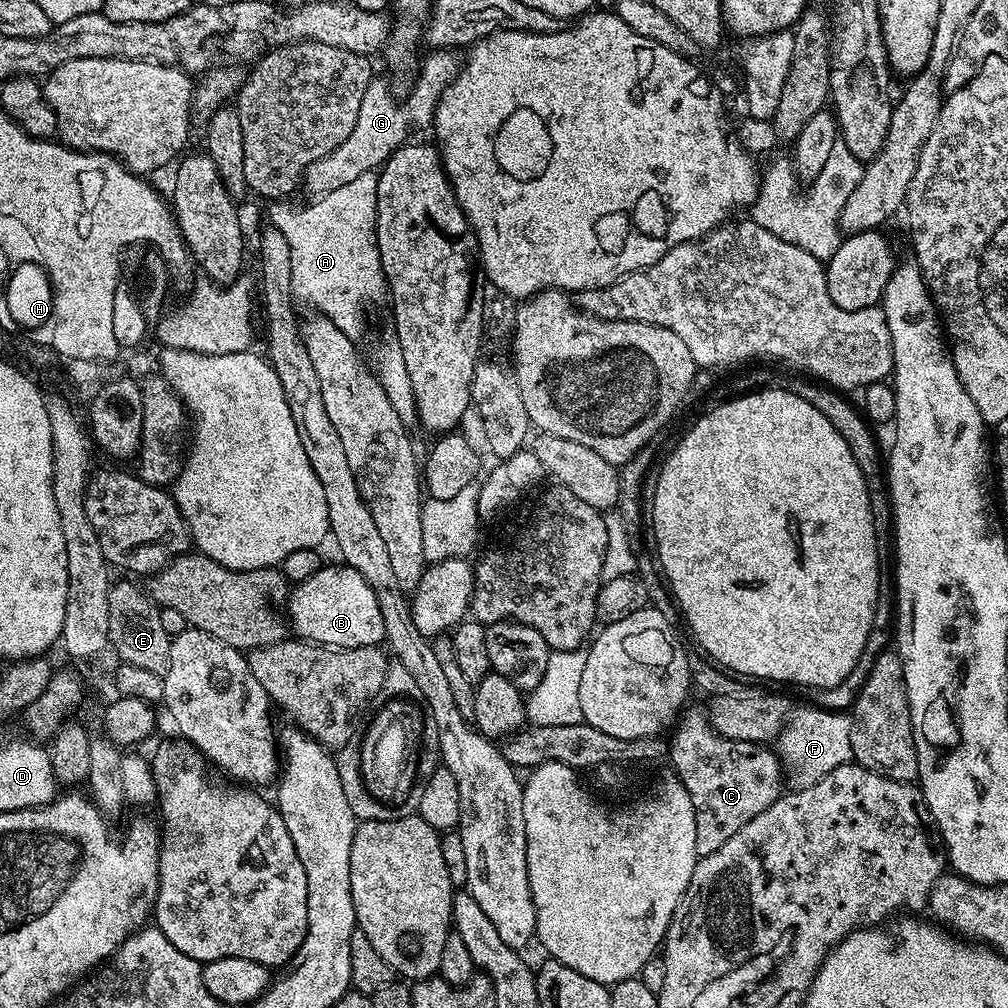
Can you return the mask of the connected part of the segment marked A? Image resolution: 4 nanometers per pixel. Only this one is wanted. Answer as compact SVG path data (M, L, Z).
M375 171L361 174L354 182L342 186L342 190L319 197L313 208L286 213L284 221L278 224L286 242L290 242L293 297L330 318L338 330L346 330L351 340L357 334L356 318L370 318L368 307L386 284L376 245L376 177Z

